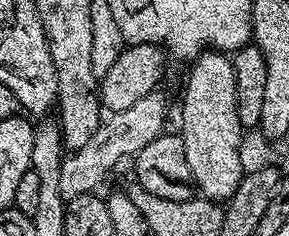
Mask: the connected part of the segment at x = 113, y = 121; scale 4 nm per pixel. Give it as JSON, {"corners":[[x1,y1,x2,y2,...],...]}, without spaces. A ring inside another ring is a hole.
{"corners":[[163,91,151,92,141,101,134,102,127,110,111,113,94,132,81,150,69,153,63,160,59,190,64,199,85,196,96,189,122,159,131,159,149,145,154,138,163,135,168,116,168,102]]}

